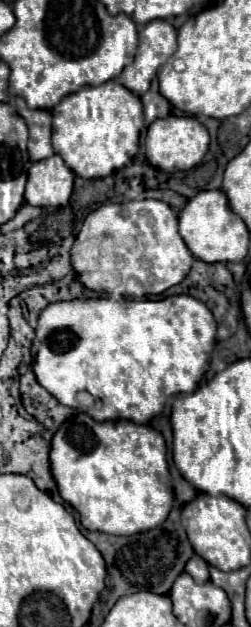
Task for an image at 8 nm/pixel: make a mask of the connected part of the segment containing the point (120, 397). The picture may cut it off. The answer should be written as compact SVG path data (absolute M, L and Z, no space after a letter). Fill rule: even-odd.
M174 295L162 301L112 301L108 297L60 301L56 305L48 305L38 319L34 339L38 353L34 353L34 373L40 385L48 389L48 393L52 393L62 405L76 409L80 405L80 401L76 401L78 393L88 391L96 401L100 401L100 407L80 405L80 411L88 413L96 421L130 419L136 423L148 423L164 409L170 395L192 393L197 389L198 381L208 371L214 335L216 321L210 309L202 301L188 295Z

